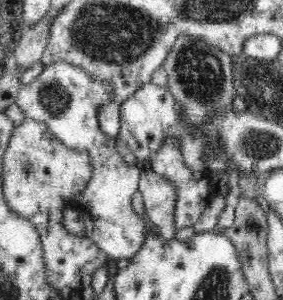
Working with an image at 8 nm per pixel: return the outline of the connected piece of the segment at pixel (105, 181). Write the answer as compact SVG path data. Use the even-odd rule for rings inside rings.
M61 61L45 66L31 85L21 88L18 92L16 103L23 109L23 114L25 114L26 118L40 121L42 124L47 125L53 136L65 146L71 149L85 150L91 155L94 175L88 186L87 194L76 205L76 208L85 217L86 234L108 257L117 260L121 260L121 258L132 259L144 248L148 237L145 223L131 207L131 196L138 192L141 172L137 168L131 168L122 160L115 147L115 138L105 134L97 124L93 106L97 102L105 100L106 91L106 86L100 86L97 82L89 79L89 76L81 68Z

